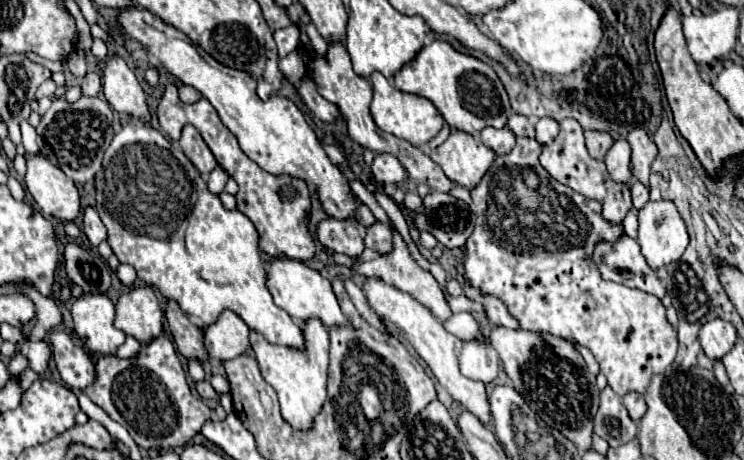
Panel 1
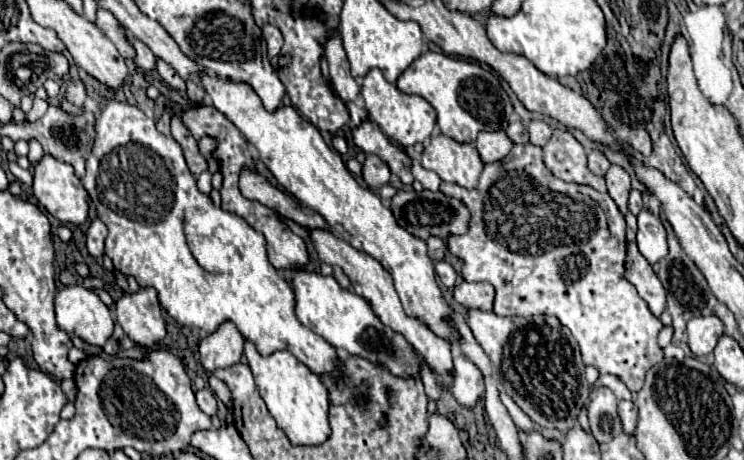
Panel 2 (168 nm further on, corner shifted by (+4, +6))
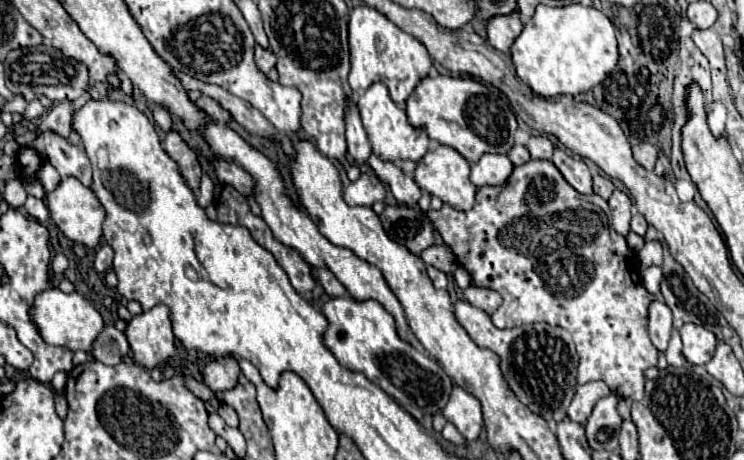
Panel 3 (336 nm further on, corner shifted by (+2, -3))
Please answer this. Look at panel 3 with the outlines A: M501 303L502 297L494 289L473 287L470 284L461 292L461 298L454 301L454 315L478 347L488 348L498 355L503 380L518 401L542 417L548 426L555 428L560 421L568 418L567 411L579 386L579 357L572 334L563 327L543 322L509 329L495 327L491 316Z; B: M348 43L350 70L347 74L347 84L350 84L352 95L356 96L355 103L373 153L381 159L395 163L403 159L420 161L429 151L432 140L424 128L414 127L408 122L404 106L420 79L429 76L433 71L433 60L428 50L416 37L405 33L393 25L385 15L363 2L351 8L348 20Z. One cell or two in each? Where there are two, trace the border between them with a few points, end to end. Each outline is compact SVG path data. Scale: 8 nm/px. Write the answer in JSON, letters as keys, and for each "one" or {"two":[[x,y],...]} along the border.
{"A":{"two":[[461,299],[483,309],[490,316]]},"B":{"two":[[355,95],[362,92],[372,82],[379,80],[387,89],[389,96],[403,107]]}}

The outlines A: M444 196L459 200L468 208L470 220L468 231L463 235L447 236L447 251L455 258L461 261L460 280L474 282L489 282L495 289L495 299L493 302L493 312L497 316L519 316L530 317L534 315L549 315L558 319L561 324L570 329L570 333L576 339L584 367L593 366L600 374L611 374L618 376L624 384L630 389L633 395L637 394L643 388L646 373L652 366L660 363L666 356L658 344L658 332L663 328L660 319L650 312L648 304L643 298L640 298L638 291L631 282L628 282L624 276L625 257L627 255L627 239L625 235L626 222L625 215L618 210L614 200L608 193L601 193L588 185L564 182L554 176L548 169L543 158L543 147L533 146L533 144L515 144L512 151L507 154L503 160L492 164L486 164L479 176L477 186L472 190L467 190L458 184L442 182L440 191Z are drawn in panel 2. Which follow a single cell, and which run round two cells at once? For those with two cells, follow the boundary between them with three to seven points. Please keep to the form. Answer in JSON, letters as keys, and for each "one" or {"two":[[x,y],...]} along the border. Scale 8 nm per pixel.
{"A":"one"}

